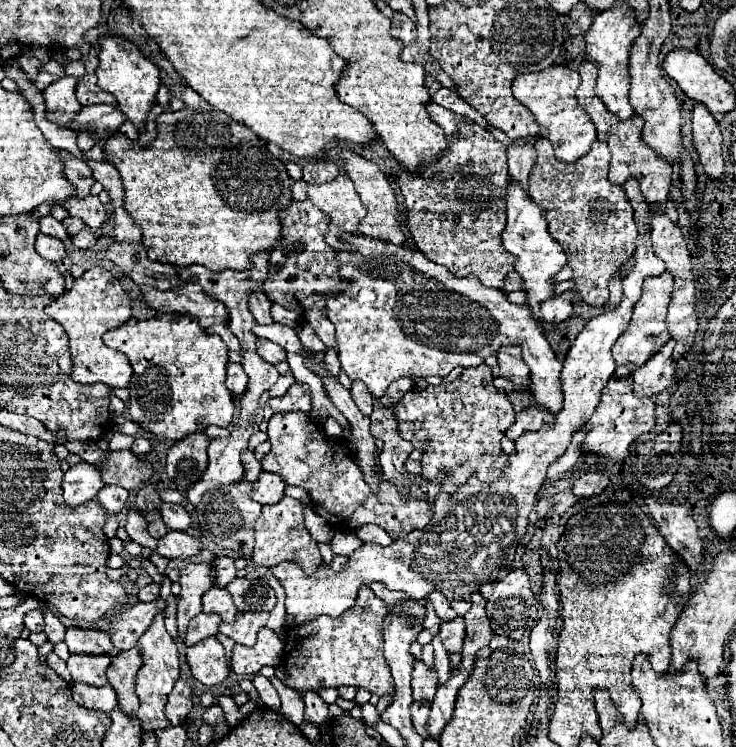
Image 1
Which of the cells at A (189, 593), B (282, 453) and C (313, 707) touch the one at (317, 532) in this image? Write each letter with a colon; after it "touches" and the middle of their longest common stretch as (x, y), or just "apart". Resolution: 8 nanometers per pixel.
A: apart
B: touches (323, 517)
C: apart

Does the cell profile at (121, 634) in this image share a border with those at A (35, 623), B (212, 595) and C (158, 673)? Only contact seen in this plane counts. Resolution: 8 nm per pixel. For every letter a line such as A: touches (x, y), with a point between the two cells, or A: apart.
A: apart
B: apart
C: touches (148, 627)

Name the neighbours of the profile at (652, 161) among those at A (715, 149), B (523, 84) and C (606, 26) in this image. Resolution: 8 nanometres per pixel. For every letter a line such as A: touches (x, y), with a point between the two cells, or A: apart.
A: apart
B: touches (581, 105)
C: touches (599, 97)

